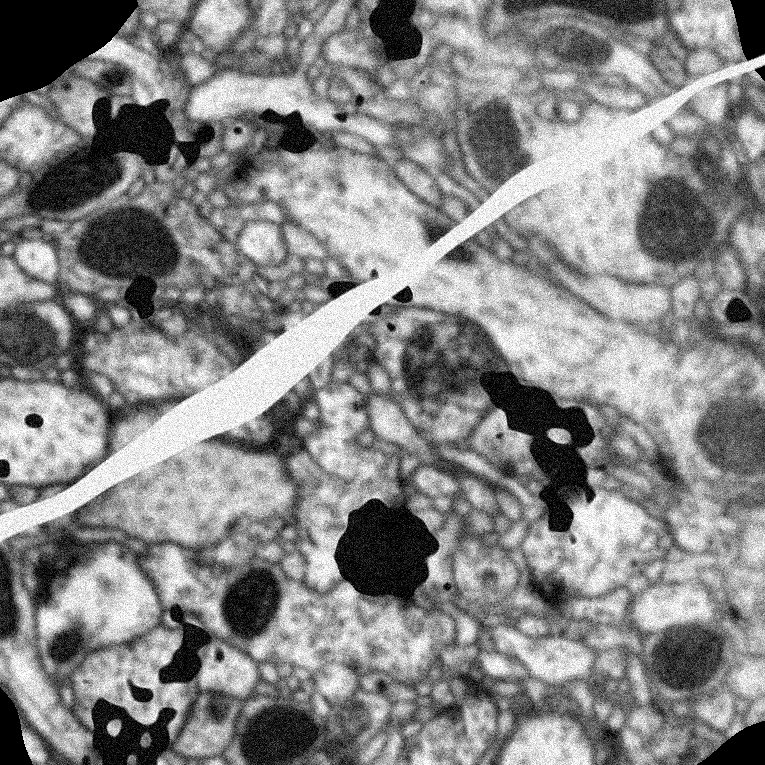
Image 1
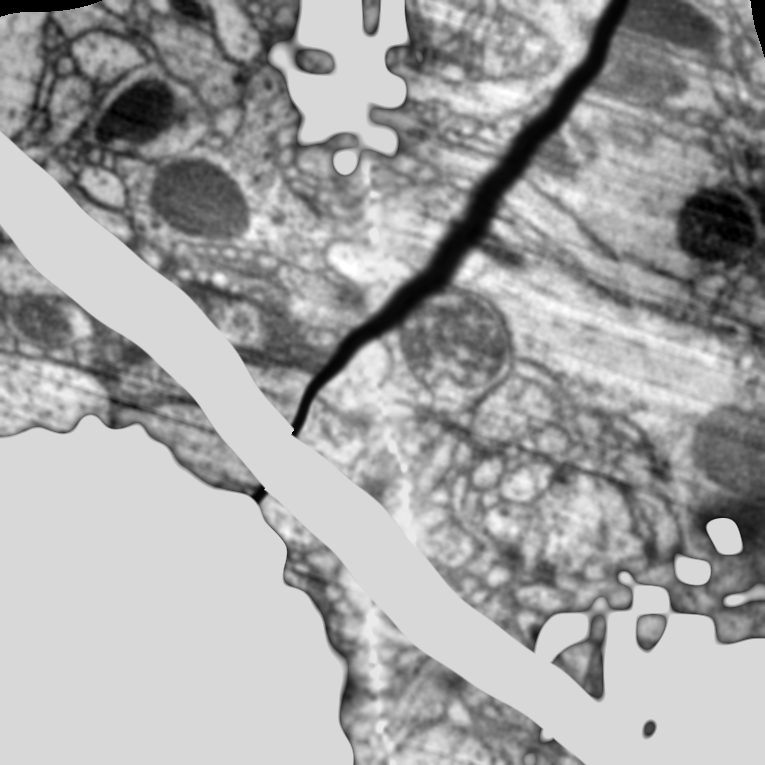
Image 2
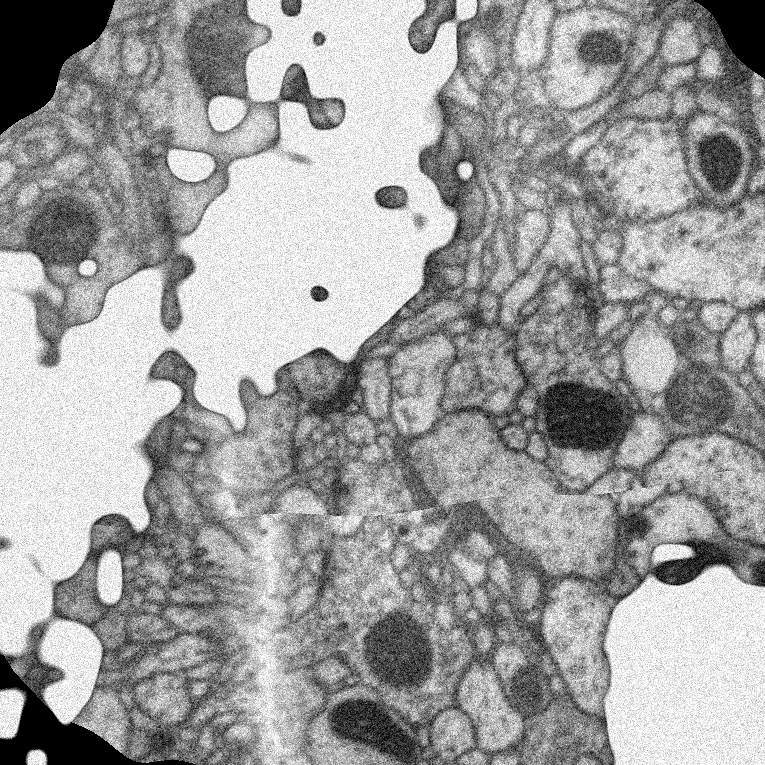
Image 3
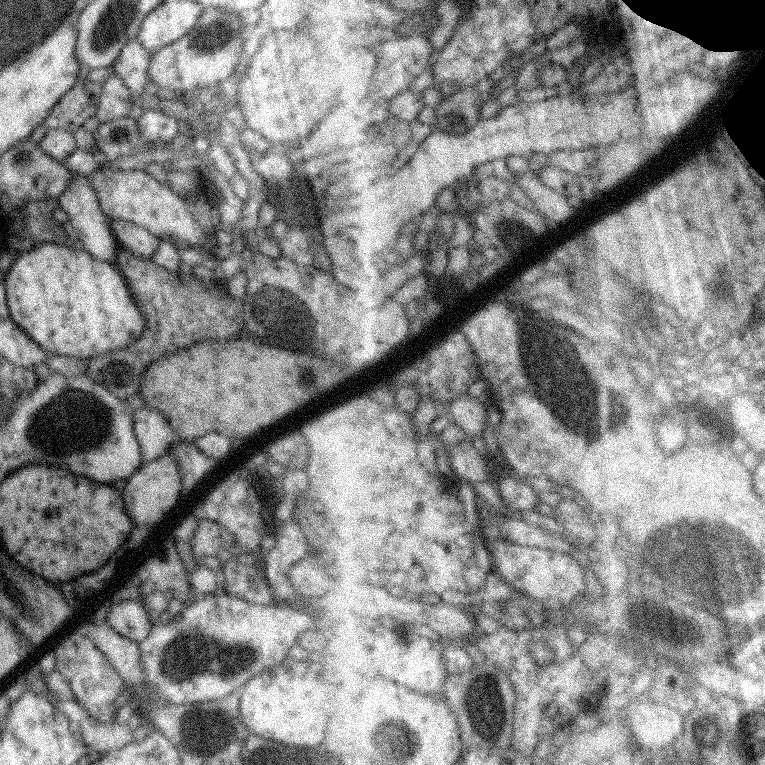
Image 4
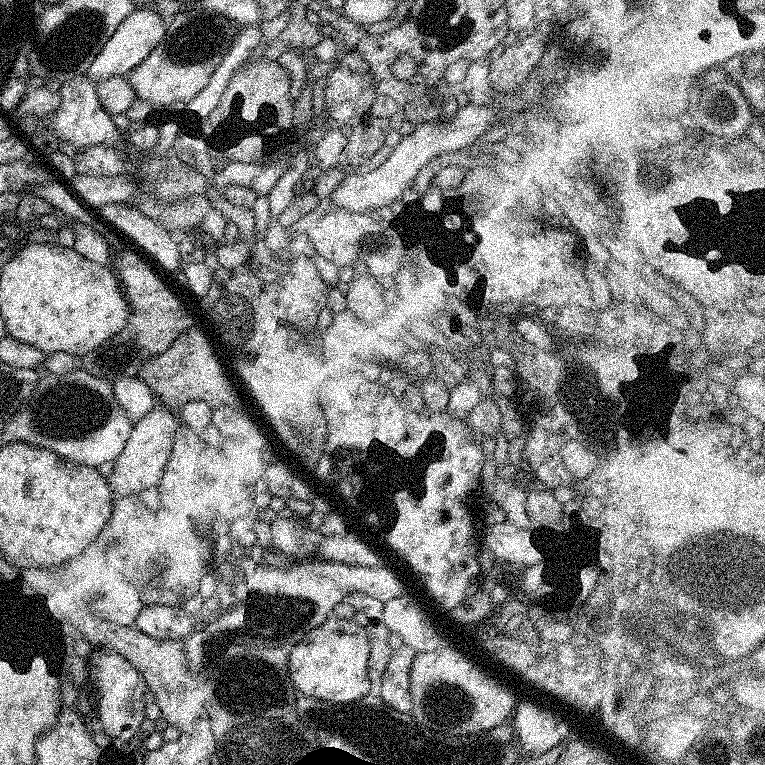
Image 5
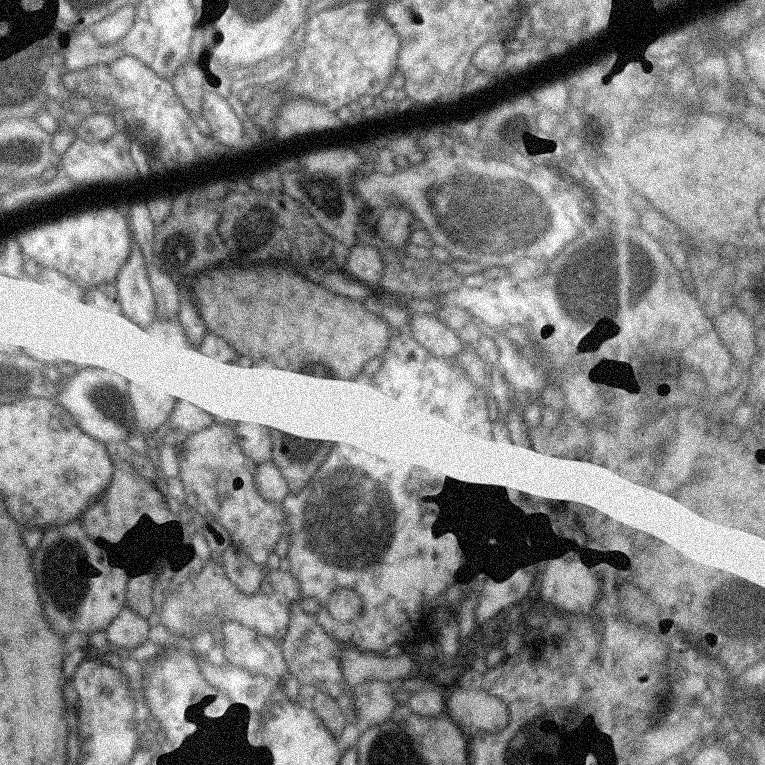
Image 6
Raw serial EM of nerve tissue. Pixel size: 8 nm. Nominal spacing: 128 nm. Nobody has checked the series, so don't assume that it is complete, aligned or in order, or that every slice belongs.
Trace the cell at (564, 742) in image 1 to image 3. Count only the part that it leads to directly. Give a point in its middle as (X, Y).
(588, 48)

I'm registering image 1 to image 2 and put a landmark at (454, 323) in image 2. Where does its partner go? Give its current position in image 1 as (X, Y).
(453, 350)

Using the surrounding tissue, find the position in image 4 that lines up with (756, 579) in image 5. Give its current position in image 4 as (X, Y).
(747, 576)

